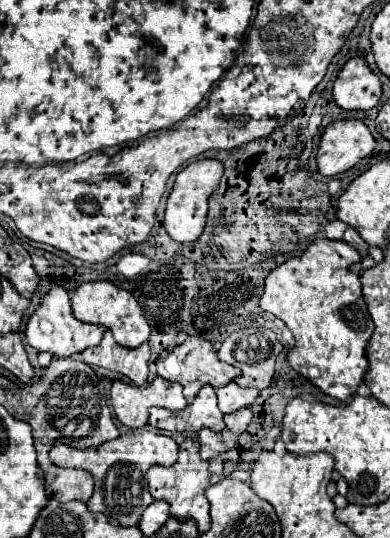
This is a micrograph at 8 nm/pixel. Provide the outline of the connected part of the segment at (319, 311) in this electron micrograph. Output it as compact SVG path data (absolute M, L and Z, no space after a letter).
M316 239L300 257L290 257L268 273L260 297L260 307L280 317L296 339L288 363L338 401L356 393L368 369L364 349L374 331L362 297L360 275L350 271L350 265L360 263L360 259L360 253L346 241Z

